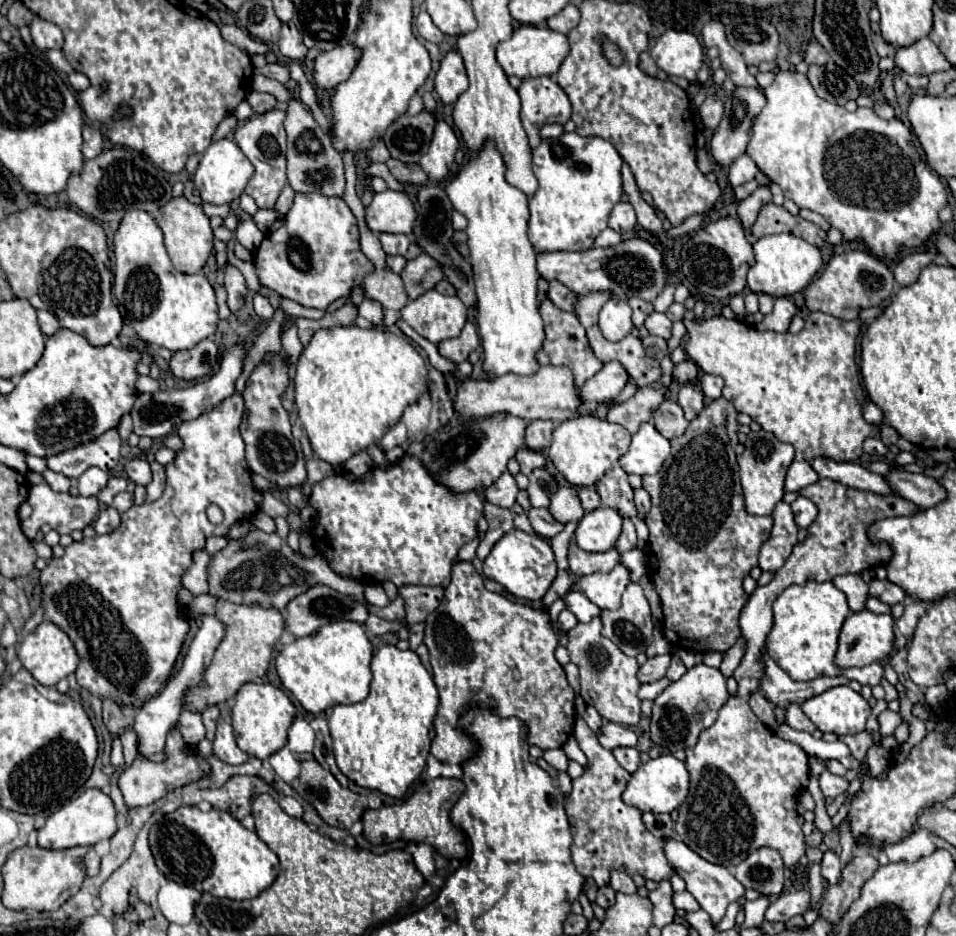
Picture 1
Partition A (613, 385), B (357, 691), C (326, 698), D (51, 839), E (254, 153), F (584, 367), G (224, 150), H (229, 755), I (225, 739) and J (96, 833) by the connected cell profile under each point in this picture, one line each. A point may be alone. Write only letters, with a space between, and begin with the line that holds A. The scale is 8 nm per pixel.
A
B C
D J
E
F
G
H I

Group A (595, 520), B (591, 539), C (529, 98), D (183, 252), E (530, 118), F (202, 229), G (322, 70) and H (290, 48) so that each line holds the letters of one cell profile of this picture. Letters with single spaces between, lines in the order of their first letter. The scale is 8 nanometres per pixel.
A B
C E
D F
G
H

